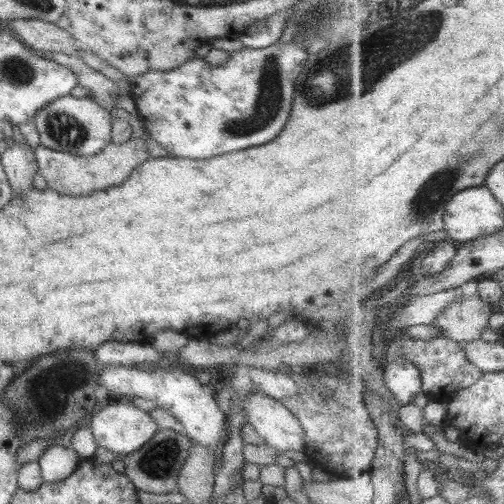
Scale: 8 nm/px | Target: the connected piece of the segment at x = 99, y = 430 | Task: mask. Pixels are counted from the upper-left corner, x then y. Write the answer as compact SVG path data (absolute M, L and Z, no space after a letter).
M110 401L104 407L99 406L90 415L90 430L96 446L102 446L111 452L122 455L139 450L159 430L159 426L145 412L126 401Z

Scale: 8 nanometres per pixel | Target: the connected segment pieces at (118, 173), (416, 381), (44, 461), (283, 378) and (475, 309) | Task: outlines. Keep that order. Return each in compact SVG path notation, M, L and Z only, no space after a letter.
M144 130L137 140L129 139L123 144L110 142L101 152L92 156L72 155L41 145L37 145L32 151L38 166L37 172L44 178L50 190L69 196L87 196L96 190L105 190L110 186L121 184L138 164L151 158L145 148L145 139L148 137L148 132Z
M406 358L390 362L383 372L386 387L395 395L402 406L411 404L415 394L422 391L421 371Z
M49 445L38 458L43 482L63 480L75 470L80 459L70 445Z
M250 367L248 378L257 391L275 400L299 393L293 380L279 370Z
M468 292L461 301L445 308L434 325L458 343L473 342L479 340L481 334L489 329L492 313L489 303L483 301L478 294Z

